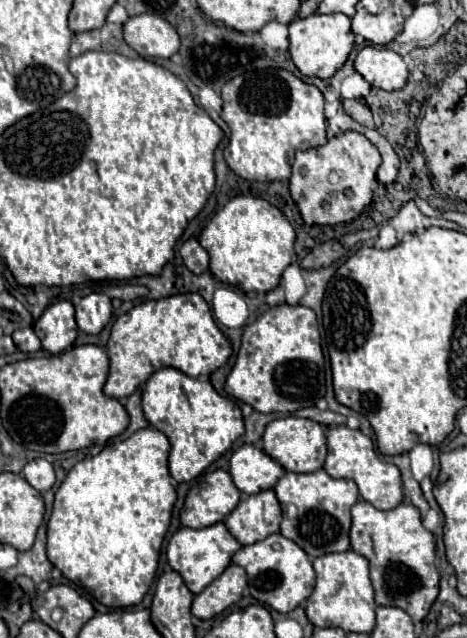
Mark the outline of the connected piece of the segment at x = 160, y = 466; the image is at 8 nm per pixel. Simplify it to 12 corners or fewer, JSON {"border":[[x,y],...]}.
{"border":[[155,427],[73,465],[47,557],[137,605],[177,499]]}

